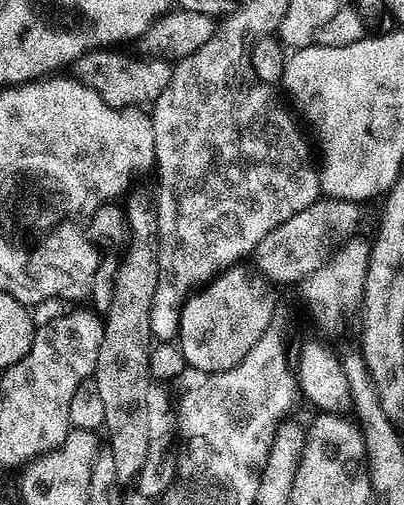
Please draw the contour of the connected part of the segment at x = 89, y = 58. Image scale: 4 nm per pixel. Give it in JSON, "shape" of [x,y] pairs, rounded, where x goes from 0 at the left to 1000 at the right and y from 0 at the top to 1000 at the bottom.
{"shape":[[[238,99],[200,107],[200,115],[191,115],[173,127],[173,149],[210,170],[228,174],[260,204],[282,214],[342,214],[371,208],[408,178],[408,170],[418,170],[426,129],[391,115],[356,115],[344,107],[312,111],[309,105],[295,101],[304,99]]]}

